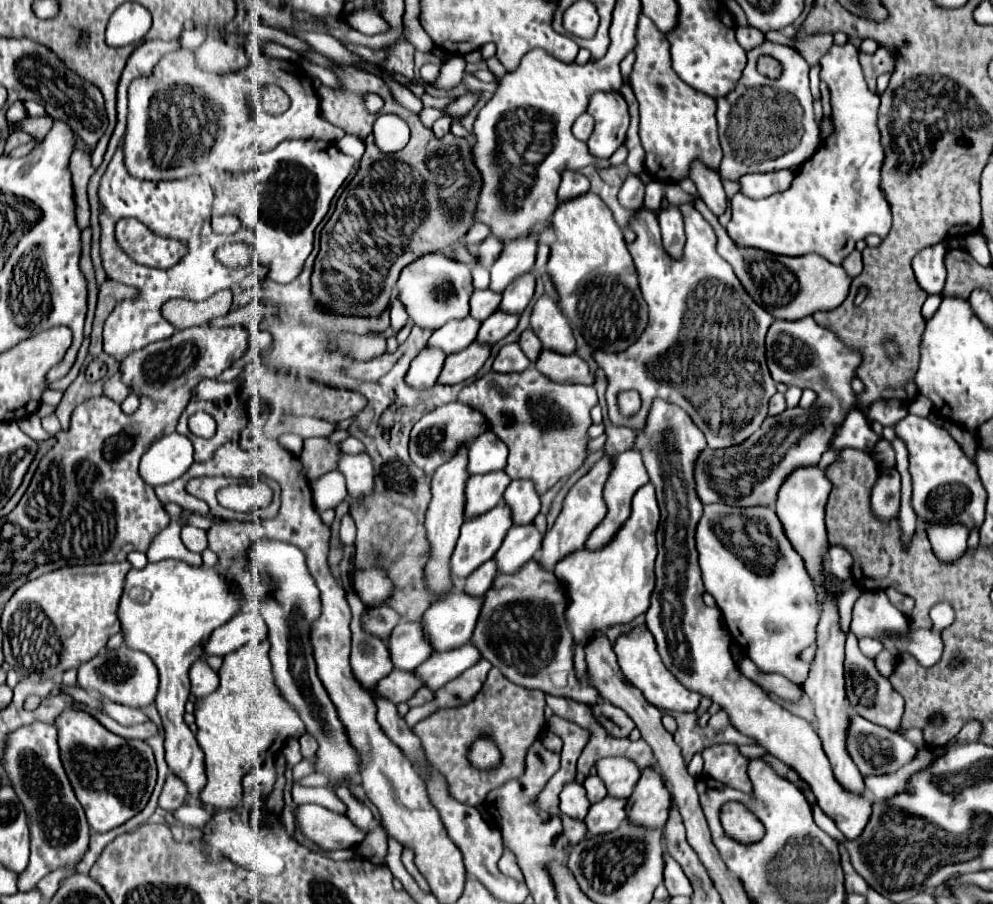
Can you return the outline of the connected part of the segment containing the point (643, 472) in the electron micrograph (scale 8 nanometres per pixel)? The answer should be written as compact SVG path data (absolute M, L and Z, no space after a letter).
M631 449L631 451L625 451L621 455L617 455L617 461L615 461L615 467L611 469L609 477L607 477L607 483L603 487L603 499L605 499L605 505L607 505L607 515L603 517L603 521L591 531L587 543L585 543L585 549L593 551L593 549L601 549L605 547L615 535L617 531L623 527L623 523L629 519L631 515L631 497L635 495L635 491L639 487L643 487L645 483L649 483L649 475L647 475L647 469L643 465L643 459L641 459L641 453Z

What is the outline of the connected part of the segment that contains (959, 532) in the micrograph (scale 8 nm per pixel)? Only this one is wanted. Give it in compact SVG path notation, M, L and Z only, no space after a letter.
M927 525L933 553L941 563L953 563L967 549L969 531L963 525Z

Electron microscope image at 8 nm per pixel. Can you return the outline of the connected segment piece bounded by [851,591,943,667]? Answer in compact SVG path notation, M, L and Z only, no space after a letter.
M863 591L859 595L859 599L855 601L855 607L853 607L853 621L851 621L851 631L855 633L857 639L861 637L873 637L873 639L879 639L885 649L891 653L891 655L899 655L903 651L911 653L923 667L931 667L935 665L935 661L939 661L941 653L943 653L943 641L941 641L941 635L939 631L933 631L933 629L917 629L917 631L911 631L909 629L909 619L905 615L901 615L899 609L895 609L887 595L883 591Z

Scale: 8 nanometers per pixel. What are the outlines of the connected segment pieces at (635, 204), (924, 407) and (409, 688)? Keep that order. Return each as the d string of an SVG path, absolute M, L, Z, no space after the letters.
M629 175L619 191L619 203L625 209L641 209L643 207L643 195L645 195L645 185L637 175Z
M918 395L913 402L909 404L909 414L928 417L933 409L933 404L927 397Z
M393 669L387 677L383 677L375 687L373 687L373 693L381 695L383 699L389 699L391 703L403 703L407 701L417 689L421 687L421 681L417 681L417 677L409 671L399 671L399 669Z

